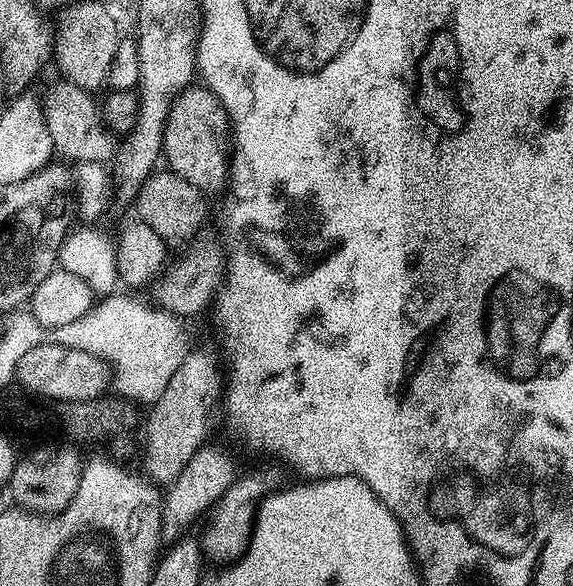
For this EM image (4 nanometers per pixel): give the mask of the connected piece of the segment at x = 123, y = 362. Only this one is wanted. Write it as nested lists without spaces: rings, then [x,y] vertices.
[[[115,292],[107,295],[83,318],[64,324],[64,328],[56,332],[56,341],[60,346],[88,350],[98,358],[105,358],[111,367],[116,368],[117,381],[118,378],[122,381],[121,393],[127,399],[152,404],[164,396],[168,380],[176,376],[176,368],[180,368],[184,356],[192,349],[192,341],[186,335],[187,323],[181,317],[149,301],[141,302],[138,296],[126,294]]]

